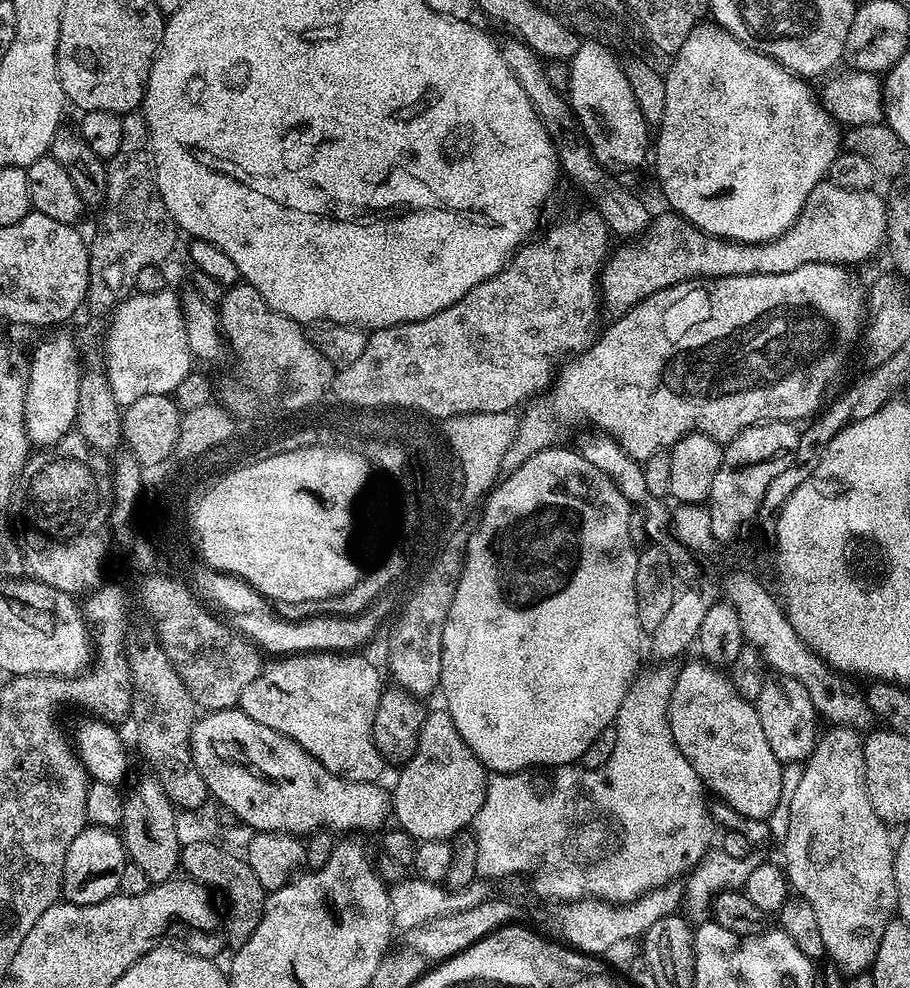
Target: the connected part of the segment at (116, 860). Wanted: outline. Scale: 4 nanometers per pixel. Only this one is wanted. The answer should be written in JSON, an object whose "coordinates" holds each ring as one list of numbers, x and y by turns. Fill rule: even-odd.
{"coordinates":[[84,826,67,841,67,846,64,873,60,883,63,899,67,903,97,904,120,892,126,853,119,831,99,826]]}

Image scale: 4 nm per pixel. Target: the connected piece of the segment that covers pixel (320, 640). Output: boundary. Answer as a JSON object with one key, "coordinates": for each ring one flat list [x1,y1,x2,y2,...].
{"coordinates":[[204,572,204,582,198,582,198,588,204,596,208,596,214,604,227,608,226,620,229,625,255,644,263,653,270,653,270,656,285,656,303,654,307,651,343,651,352,652,368,643,366,636,370,634,376,620,362,618,356,622,350,620,318,620,314,615,304,620,286,620,278,615,269,601,255,590,244,588,240,582,214,576,210,572]]}

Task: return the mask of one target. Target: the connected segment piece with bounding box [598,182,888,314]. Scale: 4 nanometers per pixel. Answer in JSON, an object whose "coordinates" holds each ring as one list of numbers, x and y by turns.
{"coordinates":[[822,182,818,186,814,186,814,190,810,190,810,198,806,198,806,202,802,206,802,210,798,214,798,218,794,223,785,230,785,232,778,237,777,240,770,240,767,244,737,244,731,240,722,240,714,236,707,236,705,232,700,232,693,227,688,221,683,220,681,216,676,215,675,212,665,211,665,216,660,216,651,221,648,231,643,235,643,238,633,246,633,248,620,248,611,253,606,265,604,266,601,279,599,281,599,289,602,291,603,301,606,303,614,314,623,314,628,309,633,308,638,302,642,302,650,294,654,294,663,288,669,288,671,284,680,284,684,280,691,280,693,278,711,278,714,276,753,276,755,272,758,274,786,274,790,270,798,270,798,266,803,264,839,264,841,266,853,266,859,260,868,260,875,254,879,248,883,249,886,244,886,237,888,235,888,205,883,195,876,196,875,191,871,192,851,192,850,190,842,190,842,186,834,186,827,182]]}

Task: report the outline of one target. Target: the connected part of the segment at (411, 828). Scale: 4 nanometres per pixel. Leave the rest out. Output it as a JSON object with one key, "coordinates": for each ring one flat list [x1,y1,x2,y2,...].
{"coordinates":[[446,710,425,715,416,752,404,761,399,772,396,789,390,792,390,808,395,823,416,841,451,841,475,821,484,801,486,769,466,746]]}

